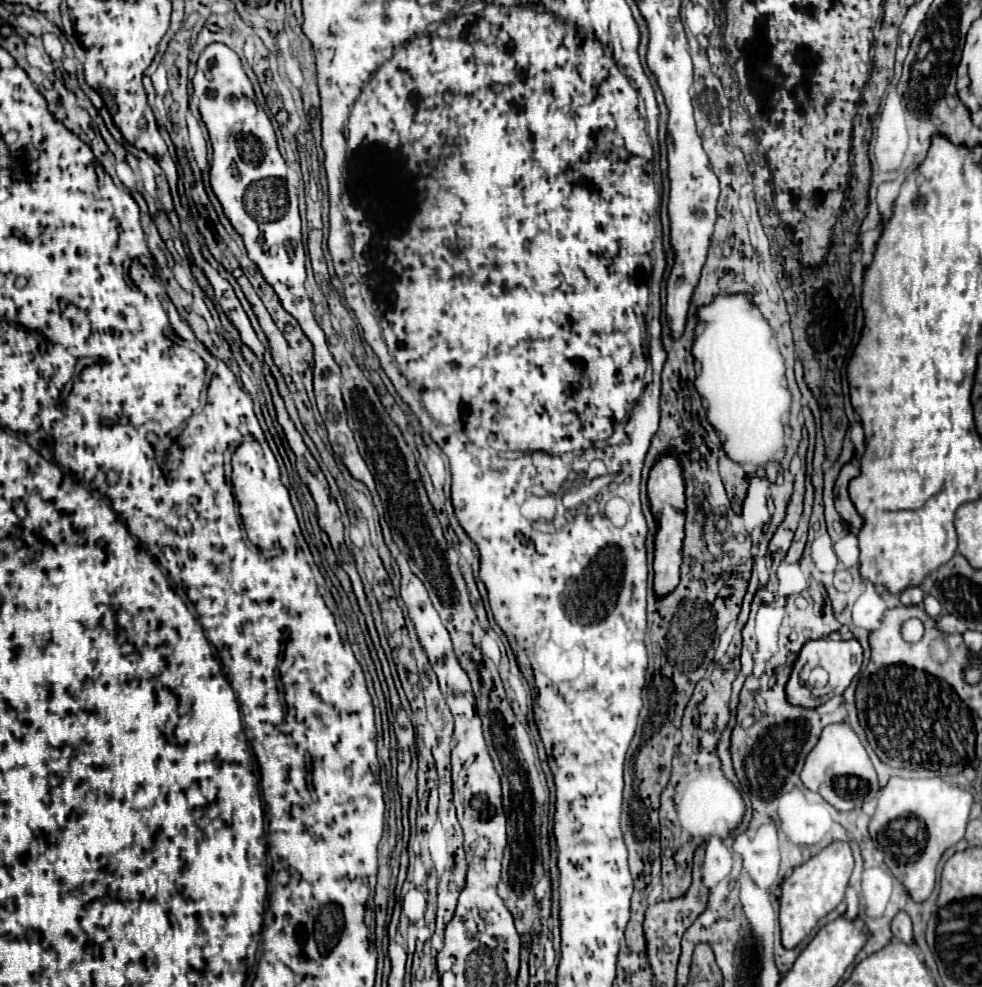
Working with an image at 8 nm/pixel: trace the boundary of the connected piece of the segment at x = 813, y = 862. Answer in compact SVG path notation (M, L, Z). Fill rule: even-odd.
M835 841L827 845L821 853L811 857L807 863L797 867L791 877L781 883L779 897L779 921L781 921L781 943L785 949L799 945L821 917L831 913L845 895L849 877L853 871L853 855L847 843Z

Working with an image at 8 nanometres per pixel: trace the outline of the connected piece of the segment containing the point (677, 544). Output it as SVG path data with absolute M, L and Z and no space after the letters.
M671 455L661 457L647 481L647 493L651 503L651 513L657 519L657 535L655 535L655 557L653 557L653 571L655 571L655 595L663 599L679 585L679 569L681 569L681 547L683 547L683 509L685 509L685 485L679 461Z

